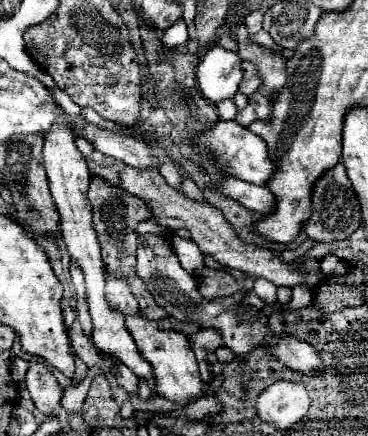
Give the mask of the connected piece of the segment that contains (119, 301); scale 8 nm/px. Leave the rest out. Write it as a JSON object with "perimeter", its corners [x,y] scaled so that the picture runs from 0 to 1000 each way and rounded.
{"perimeter":[[[250,404],[250,417],[245,417],[234,450],[239,450],[250,482],[255,482],[250,514],[266,532],[277,592],[288,601],[293,693],[304,693],[304,702],[315,702],[337,725],[370,720],[375,693],[370,693],[364,674],[353,670],[353,647],[348,647],[353,633],[370,633],[370,615],[364,615],[370,610],[370,550],[375,550],[370,518],[386,505],[413,505],[418,491],[386,454],[348,445],[337,431],[304,427],[299,417],[288,417],[283,408],[266,408],[266,404]]]}

